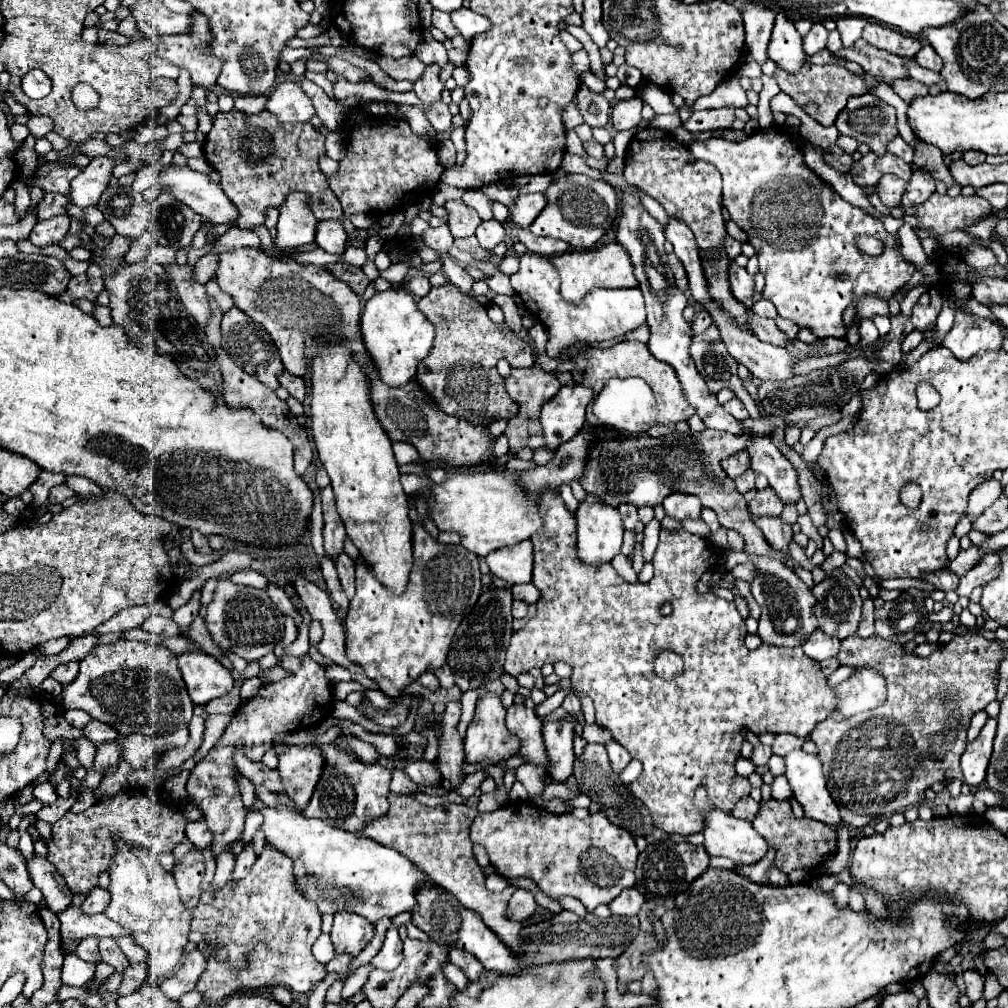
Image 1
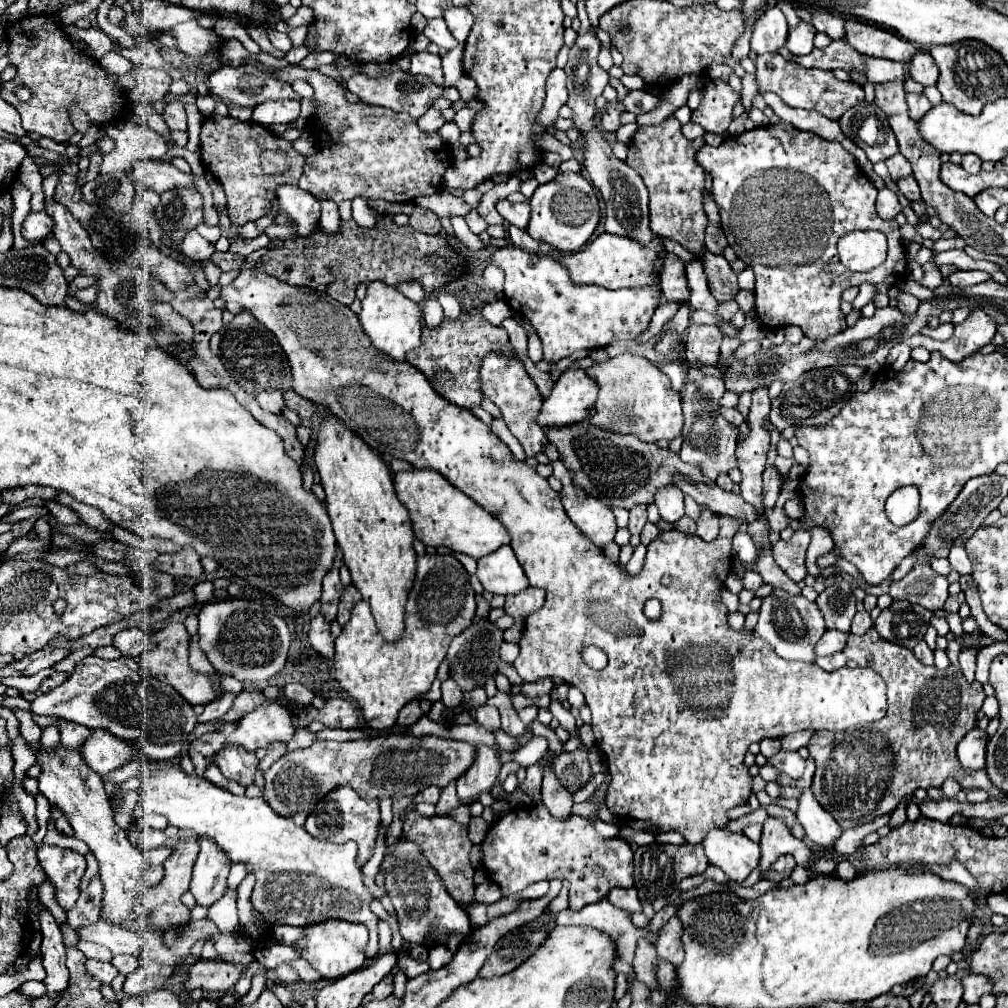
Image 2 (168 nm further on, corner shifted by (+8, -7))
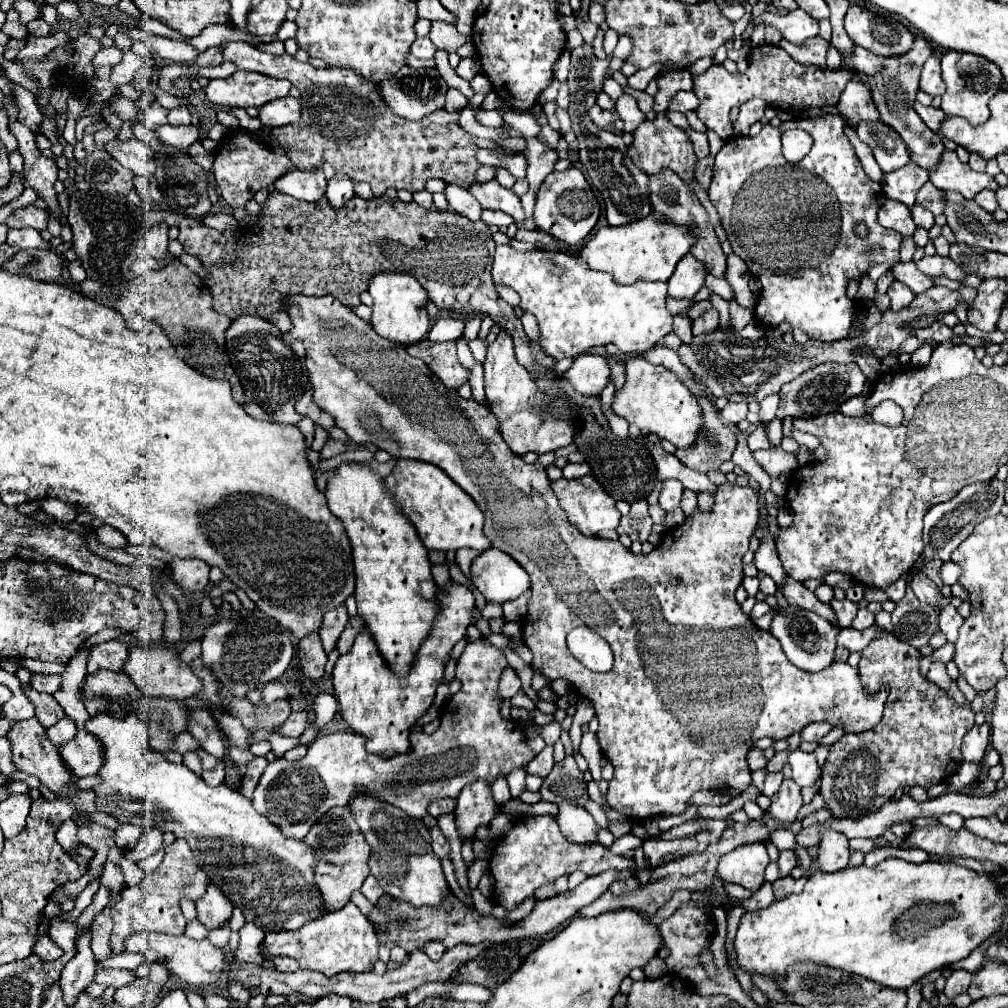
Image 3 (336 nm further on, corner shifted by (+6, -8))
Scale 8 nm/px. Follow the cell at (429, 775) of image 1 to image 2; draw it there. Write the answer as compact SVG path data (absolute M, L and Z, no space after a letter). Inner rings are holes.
M428 787L424 791L420 791L416 797L414 797L414 803L436 803L438 797L440 797L440 789L438 787Z

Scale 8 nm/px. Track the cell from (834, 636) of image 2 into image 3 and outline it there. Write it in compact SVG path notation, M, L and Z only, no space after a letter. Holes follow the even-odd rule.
M876 626L866 628L866 630L854 630L854 628L844 628L838 632L838 646L844 646L850 652L860 652L872 638L876 638Z

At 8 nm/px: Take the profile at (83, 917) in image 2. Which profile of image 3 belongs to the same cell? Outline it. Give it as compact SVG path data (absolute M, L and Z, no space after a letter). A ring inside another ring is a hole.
M86 926L78 932L76 956L64 966L64 972L60 976L64 1000L68 1006L72 1006L76 1002L76 996L94 980L96 960L94 960L90 942L92 942L92 930L90 926Z

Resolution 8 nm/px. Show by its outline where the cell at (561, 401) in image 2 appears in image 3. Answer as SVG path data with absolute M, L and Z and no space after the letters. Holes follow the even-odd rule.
M582 354L566 370L564 380L568 380L578 394L598 396L608 384L608 376L610 376L610 366L606 358Z

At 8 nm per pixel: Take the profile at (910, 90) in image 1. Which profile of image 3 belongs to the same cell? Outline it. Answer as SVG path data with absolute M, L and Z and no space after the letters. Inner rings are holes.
M920 102L914 104L914 110L918 112L918 116L924 120L924 124L930 128L930 130L938 130L940 122L946 118L946 114L940 110L940 108L932 108L932 106L922 106Z

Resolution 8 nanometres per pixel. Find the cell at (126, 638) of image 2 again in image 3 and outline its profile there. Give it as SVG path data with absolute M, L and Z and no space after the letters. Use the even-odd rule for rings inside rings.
M108 640L102 644L96 644L92 648L92 654L88 658L88 674L108 668L108 670L122 670L128 660L128 646L120 640Z

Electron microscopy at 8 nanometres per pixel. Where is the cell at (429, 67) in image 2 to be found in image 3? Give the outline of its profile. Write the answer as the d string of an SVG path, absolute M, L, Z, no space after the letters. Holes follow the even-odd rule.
M416 38L410 48L410 54L414 54L416 58L422 58L422 60L434 58L434 52L436 52L436 46L432 44L430 38Z

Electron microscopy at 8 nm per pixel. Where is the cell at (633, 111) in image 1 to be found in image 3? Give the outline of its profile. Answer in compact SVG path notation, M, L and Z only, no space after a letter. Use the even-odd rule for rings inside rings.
M592 106L588 114L590 114L592 122L594 122L598 128L604 128L604 130L606 130L606 128L612 124L612 118L610 118L612 114L610 114L608 110L602 110L600 106Z

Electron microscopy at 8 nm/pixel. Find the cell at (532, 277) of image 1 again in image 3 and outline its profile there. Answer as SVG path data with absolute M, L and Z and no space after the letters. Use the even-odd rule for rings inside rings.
M508 244L496 246L494 268L492 268L494 284L506 284L514 288L520 296L520 308L536 316L540 326L540 346L548 356L560 358L576 358L592 346L616 344L622 352L638 352L652 348L658 340L672 332L672 314L666 310L666 282L634 282L630 286L620 286L606 272L590 270L578 256L566 252L550 252L550 250L528 250L520 252Z

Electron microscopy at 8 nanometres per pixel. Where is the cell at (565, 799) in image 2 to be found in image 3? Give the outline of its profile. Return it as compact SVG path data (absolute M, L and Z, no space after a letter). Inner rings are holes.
M560 802L556 822L562 834L572 842L594 842L596 840L598 826L594 818L582 806L576 806L572 802Z

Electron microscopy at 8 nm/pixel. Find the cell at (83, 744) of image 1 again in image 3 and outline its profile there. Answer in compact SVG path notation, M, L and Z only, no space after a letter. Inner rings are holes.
M22 688L22 692L36 704L36 718L44 728L50 728L52 724L56 724L58 720L64 718L64 710L54 700L52 694L40 694L36 690L24 690L24 688Z

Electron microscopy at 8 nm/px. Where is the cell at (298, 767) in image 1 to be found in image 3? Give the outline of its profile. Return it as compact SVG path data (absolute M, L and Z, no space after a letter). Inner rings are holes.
M484 638L476 642L468 642L462 656L458 658L456 666L456 678L462 682L462 690L450 698L448 704L454 704L446 708L442 714L442 722L436 732L426 734L422 730L414 730L410 734L410 750L396 756L380 756L366 750L366 740L360 734L352 732L336 732L330 736L318 736L308 746L308 756L296 762L288 762L284 758L278 758L270 762L254 790L252 804L258 812L266 814L274 824L282 828L282 832L290 838L302 840L310 826L332 806L346 806L356 796L374 796L378 800L384 800L392 806L402 808L412 818L422 818L426 814L426 808L432 800L452 796L456 798L460 790L466 784L472 784L474 780L488 780L492 782L498 774L510 774L514 768L522 768L534 758L534 752L526 744L524 730L514 720L504 720L500 716L500 704L498 704L498 680L508 666L506 656L488 644Z

